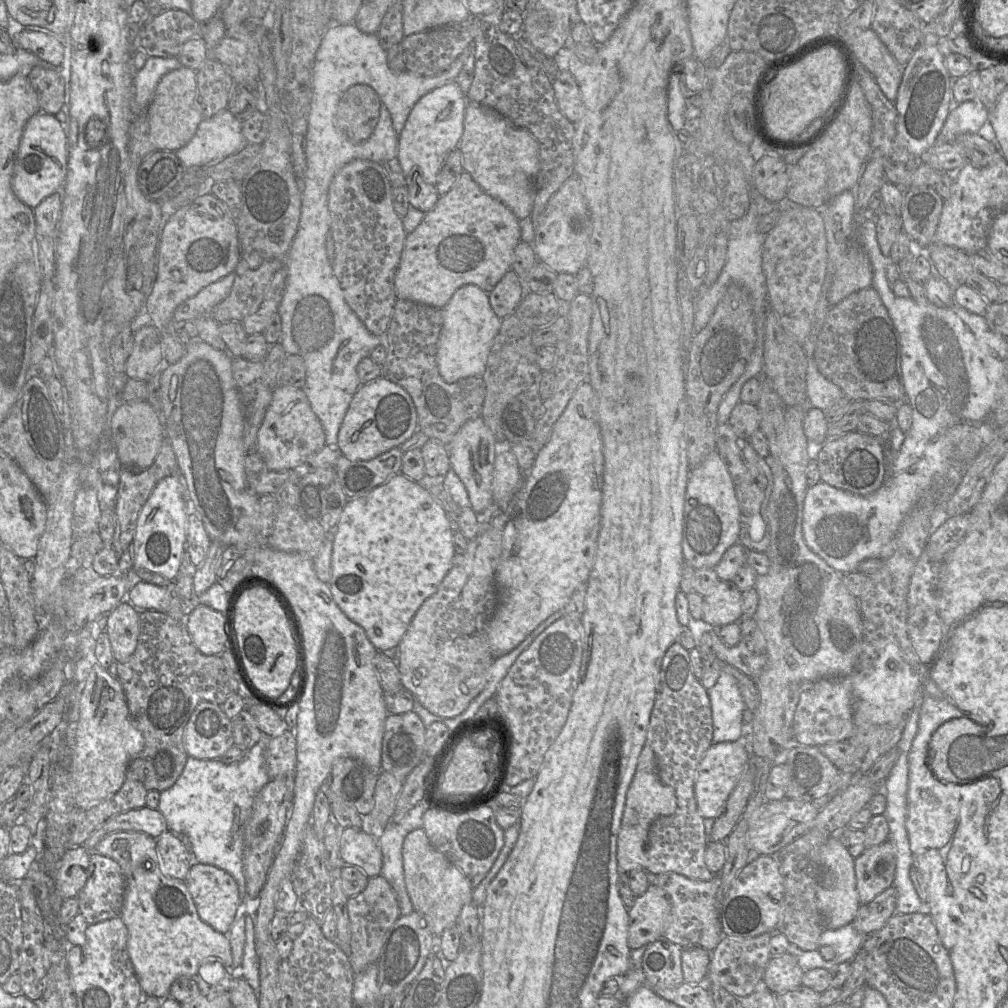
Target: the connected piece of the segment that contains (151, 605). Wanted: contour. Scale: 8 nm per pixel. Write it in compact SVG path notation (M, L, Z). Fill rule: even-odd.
M139 581L129 590L124 601L130 602L140 611L167 613L169 594L166 588Z

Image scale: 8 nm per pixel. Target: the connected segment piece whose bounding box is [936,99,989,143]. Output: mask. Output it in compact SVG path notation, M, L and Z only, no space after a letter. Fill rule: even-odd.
M978 99L965 101L951 111L936 139L936 143L952 143L965 133L977 133L989 122L989 109Z

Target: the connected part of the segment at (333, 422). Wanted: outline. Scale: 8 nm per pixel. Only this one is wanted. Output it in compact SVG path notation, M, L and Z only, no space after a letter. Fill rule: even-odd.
M354 23L331 24L325 31L321 45L316 53L313 68L313 92L307 115L306 134L306 170L301 179L302 204L298 229L285 258L287 271L286 287L278 313L282 320L280 343L287 355L299 355L306 366L306 384L303 388L311 408L319 418L326 435L326 445L331 449L338 447L338 434L353 396L362 385L357 367L359 362L378 345L384 344L384 336L370 333L356 313L345 300L339 280L333 273L328 258L326 241L331 228L331 216L328 209L328 191L336 172L345 164L356 159L370 160L383 164L395 158L398 150L398 135L404 128L406 120L415 103L428 92L456 81L464 63L475 52L472 41L458 56L451 66L435 76L421 76L405 70L393 72L387 62L387 51L380 44L377 34L366 34ZM366 84L372 87L381 100L379 121L371 136L361 144L352 144L335 126L335 114L342 94L351 86Z

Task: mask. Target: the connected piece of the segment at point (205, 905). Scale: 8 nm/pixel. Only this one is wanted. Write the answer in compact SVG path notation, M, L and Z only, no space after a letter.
M196 863L190 866L185 883L200 919L216 931L226 934L242 902L235 879L228 872L216 866Z

